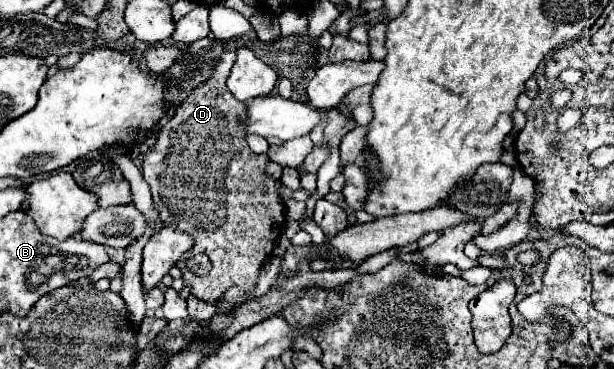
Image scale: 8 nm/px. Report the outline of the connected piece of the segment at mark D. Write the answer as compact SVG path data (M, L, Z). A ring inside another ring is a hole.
M226 50L220 58L216 58L212 66L212 76L198 88L194 88L188 98L178 106L174 116L160 128L156 144L144 154L142 160L142 176L148 182L154 198L154 206L160 214L160 220L164 226L172 226L174 230L184 230L186 234L192 234L194 246L184 254L176 266L182 272L184 286L190 288L190 294L198 300L204 300L208 304L218 304L226 290L230 286L238 286L242 292L252 294L260 268L264 260L272 254L276 238L282 234L284 228L284 202L280 194L276 192L276 180L266 178L266 164L268 156L254 154L246 144L244 134L244 118L246 118L246 104L238 102L230 90L226 88L226 78L230 74L230 68L236 60L234 50ZM204 252L208 254L212 268L206 276L196 276L186 270L184 262L192 254Z

